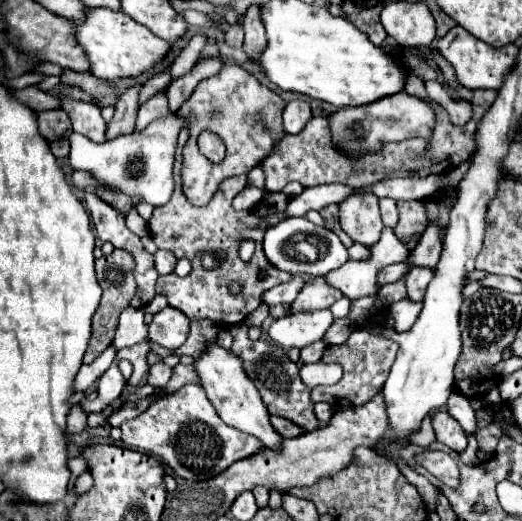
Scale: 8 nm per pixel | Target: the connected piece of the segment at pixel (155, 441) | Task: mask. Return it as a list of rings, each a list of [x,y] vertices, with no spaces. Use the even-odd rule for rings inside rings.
[[[185,384],[175,396],[163,396],[161,404],[151,404],[137,418],[123,422],[123,444],[127,448],[151,454],[173,470],[175,476],[189,482],[209,480],[233,462],[247,458],[263,448],[261,440],[227,426],[199,384]]]

